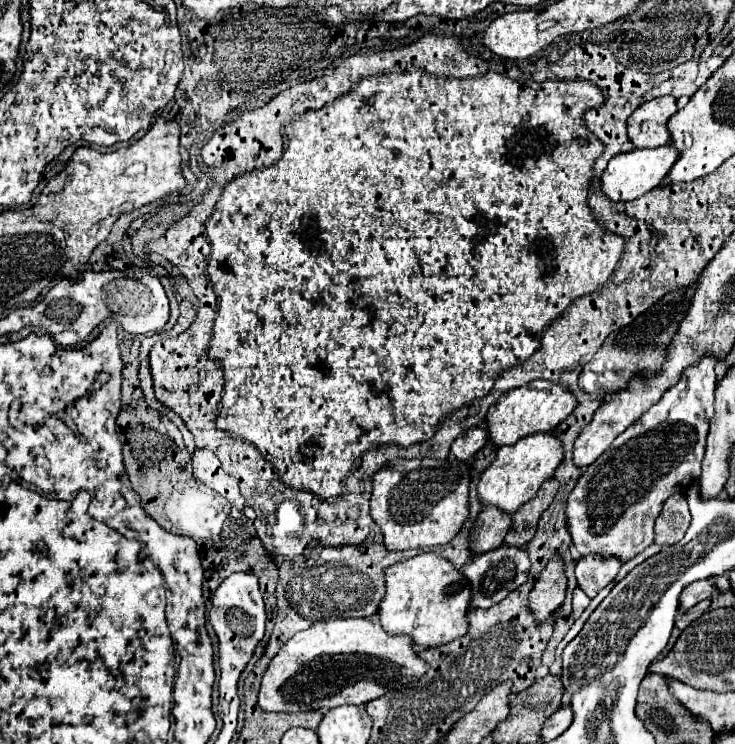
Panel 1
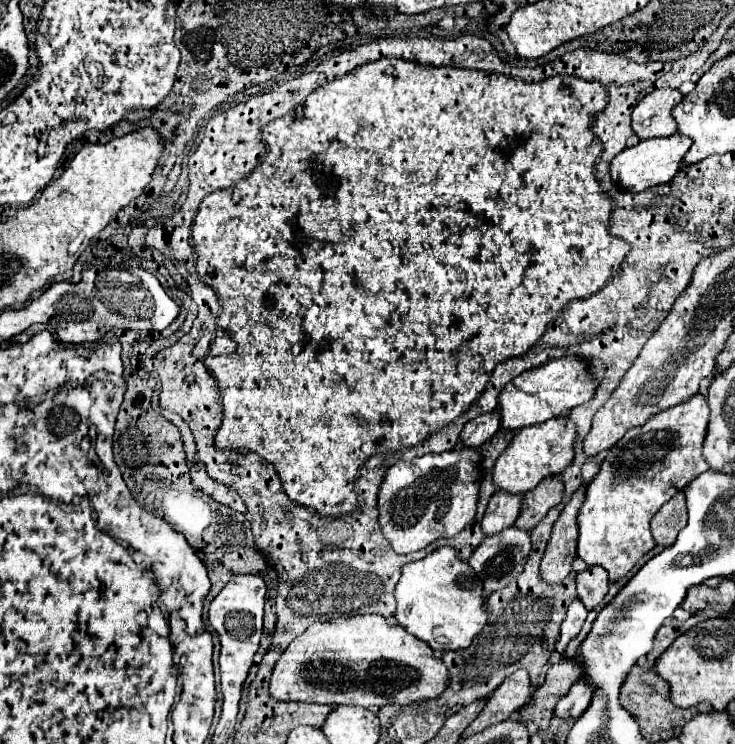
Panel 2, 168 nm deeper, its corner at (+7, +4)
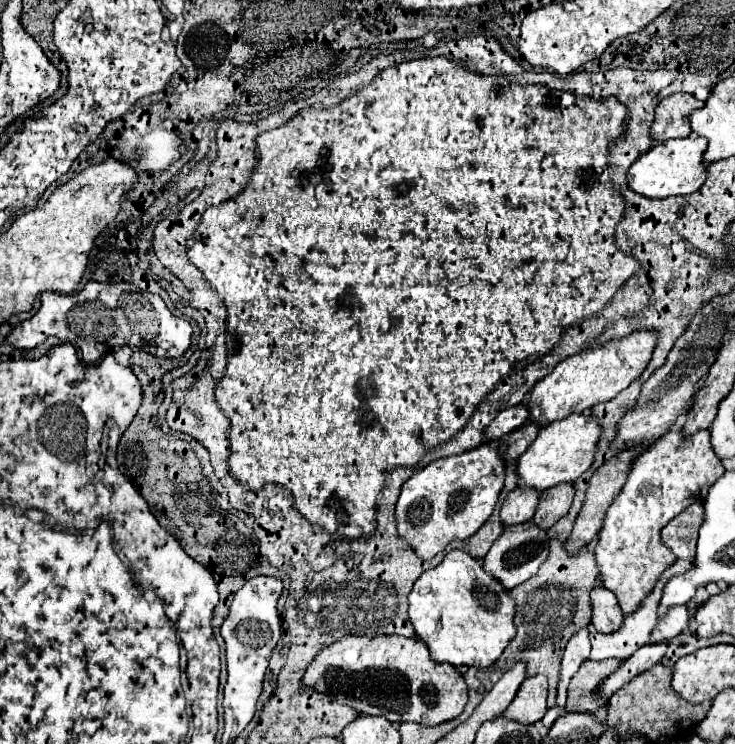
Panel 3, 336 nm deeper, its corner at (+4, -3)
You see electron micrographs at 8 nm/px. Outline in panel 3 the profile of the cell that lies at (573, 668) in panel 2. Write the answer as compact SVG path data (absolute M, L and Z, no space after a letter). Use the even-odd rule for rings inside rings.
M604 659L604 661L584 661L578 673L572 677L568 687L568 711L596 711L598 707L606 705L604 699L594 699L596 689L602 683L604 677L610 675L610 671L616 671L616 667L622 665L618 659Z

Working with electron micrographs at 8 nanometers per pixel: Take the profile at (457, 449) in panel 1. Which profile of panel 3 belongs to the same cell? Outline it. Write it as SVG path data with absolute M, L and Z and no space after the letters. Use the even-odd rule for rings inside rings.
M524 403L520 405L514 405L514 407L508 407L508 409L502 409L496 419L486 427L484 431L484 437L486 441L494 441L494 439L500 439L502 435L514 431L516 427L524 425L528 419L528 409Z

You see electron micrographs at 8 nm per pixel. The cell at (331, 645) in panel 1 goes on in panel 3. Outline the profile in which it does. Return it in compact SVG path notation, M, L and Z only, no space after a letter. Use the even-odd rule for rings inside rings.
M346 635L318 651L300 685L330 695L364 715L382 715L392 723L412 721L438 725L458 717L466 705L464 677L450 663L430 659L424 643L400 635Z

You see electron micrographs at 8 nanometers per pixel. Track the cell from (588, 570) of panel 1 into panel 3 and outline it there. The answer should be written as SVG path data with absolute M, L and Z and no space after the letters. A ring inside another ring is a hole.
M594 587L590 591L592 603L592 625L600 633L616 631L622 625L622 609L618 607L618 599L606 587Z

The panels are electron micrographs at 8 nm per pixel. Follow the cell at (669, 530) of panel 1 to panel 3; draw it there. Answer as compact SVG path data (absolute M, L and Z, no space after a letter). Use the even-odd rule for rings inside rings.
M692 503L676 515L664 529L662 529L662 543L670 547L670 551L676 557L682 559L692 559L694 549L696 549L696 539L698 539L698 529L702 525L702 503Z

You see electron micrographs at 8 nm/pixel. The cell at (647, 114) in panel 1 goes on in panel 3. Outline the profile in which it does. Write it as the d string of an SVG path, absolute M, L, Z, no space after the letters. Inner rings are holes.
M674 93L656 105L650 135L654 141L670 141L690 135L688 115L692 109L700 109L704 103L688 93Z

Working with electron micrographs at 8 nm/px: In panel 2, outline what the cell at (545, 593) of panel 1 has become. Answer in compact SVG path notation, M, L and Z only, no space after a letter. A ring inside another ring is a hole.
M581 486L571 496L571 500L567 502L567 506L563 508L561 516L553 526L551 540L541 560L541 576L549 584L559 584L571 572L571 564L577 558L577 530L579 530L577 516L583 504L585 490L587 486Z

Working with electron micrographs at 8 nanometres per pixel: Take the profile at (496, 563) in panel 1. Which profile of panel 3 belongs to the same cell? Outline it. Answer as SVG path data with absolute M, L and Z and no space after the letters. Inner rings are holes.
M522 523L522 525L512 525L506 527L504 533L494 541L490 547L488 555L484 557L484 571L494 575L502 583L504 589L514 589L516 585L528 581L540 567L540 563L548 557L548 535L546 529L538 529L534 523Z

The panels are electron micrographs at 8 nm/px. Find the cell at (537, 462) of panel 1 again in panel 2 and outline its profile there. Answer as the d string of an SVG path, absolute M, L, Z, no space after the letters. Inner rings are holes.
M567 416L551 418L547 422L519 430L515 434L515 440L511 440L507 450L497 458L493 468L493 482L497 484L499 490L511 492L511 494L523 494L533 490L543 478L557 476L567 466L571 466L575 456L575 450L573 450L575 438L577 438L577 426Z

